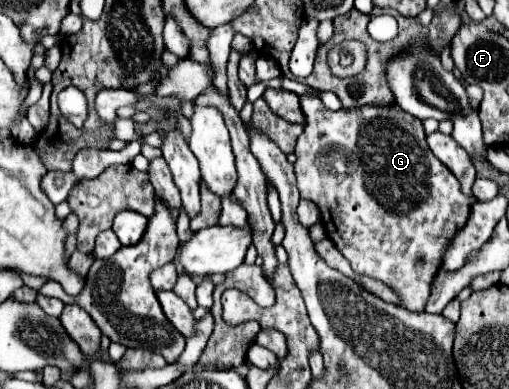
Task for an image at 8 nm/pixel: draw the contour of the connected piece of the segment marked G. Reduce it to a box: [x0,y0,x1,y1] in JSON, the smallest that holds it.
[294,95,476,311]

